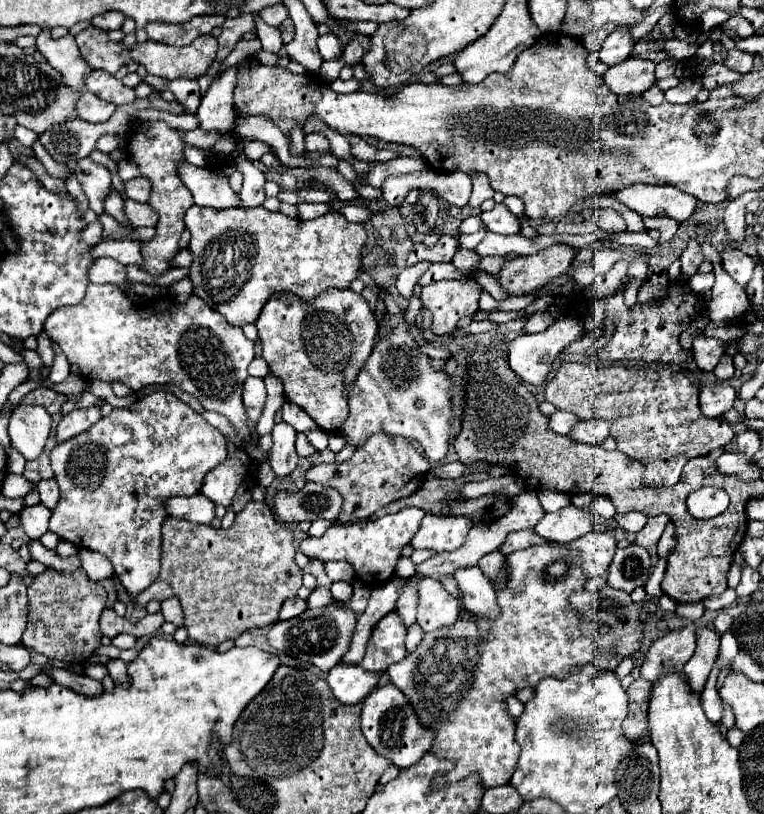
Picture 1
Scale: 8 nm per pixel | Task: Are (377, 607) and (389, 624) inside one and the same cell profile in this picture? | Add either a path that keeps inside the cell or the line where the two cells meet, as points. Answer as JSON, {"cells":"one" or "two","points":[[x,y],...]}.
{"cells":"two","points":[[360,664],[365,655],[372,629],[384,615],[395,610]]}

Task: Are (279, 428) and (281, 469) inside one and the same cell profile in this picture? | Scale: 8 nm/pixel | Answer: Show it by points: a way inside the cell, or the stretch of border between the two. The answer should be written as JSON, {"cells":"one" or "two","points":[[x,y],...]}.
{"cells":"one","points":[[284,450]]}

